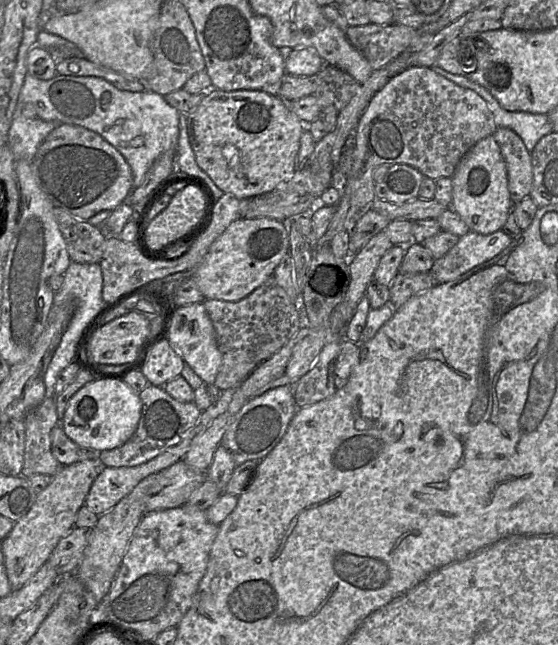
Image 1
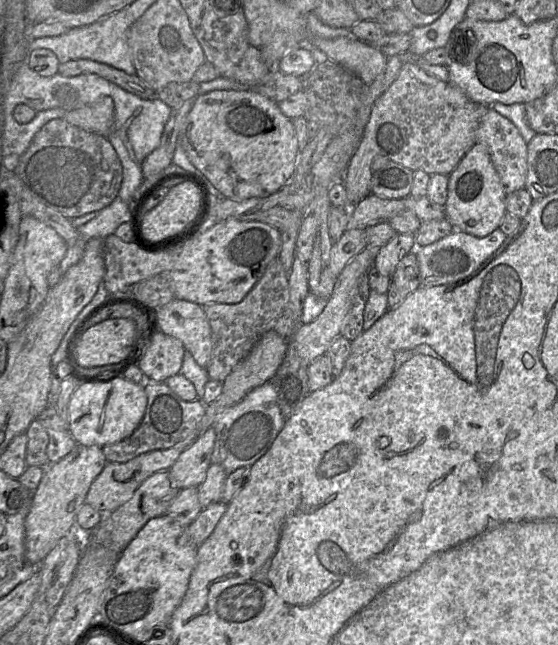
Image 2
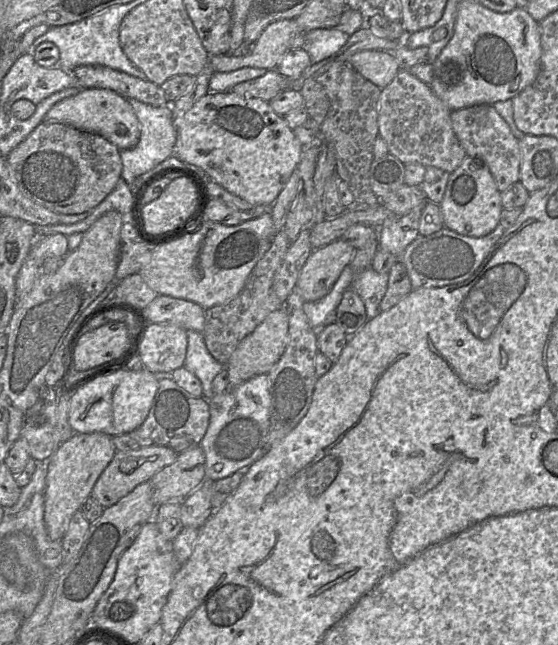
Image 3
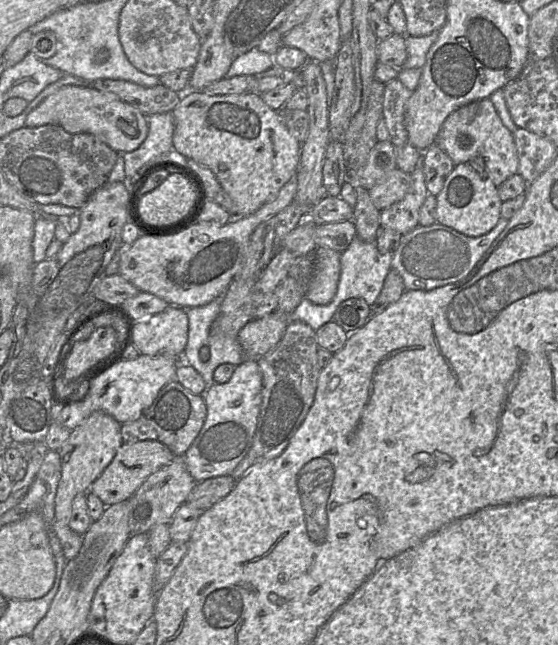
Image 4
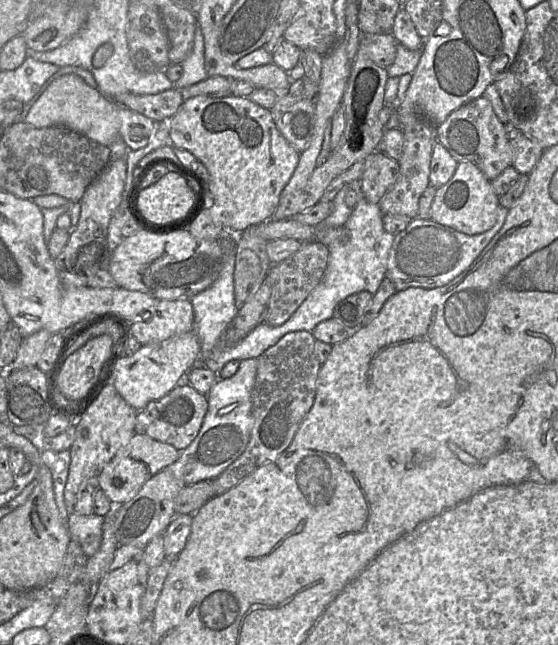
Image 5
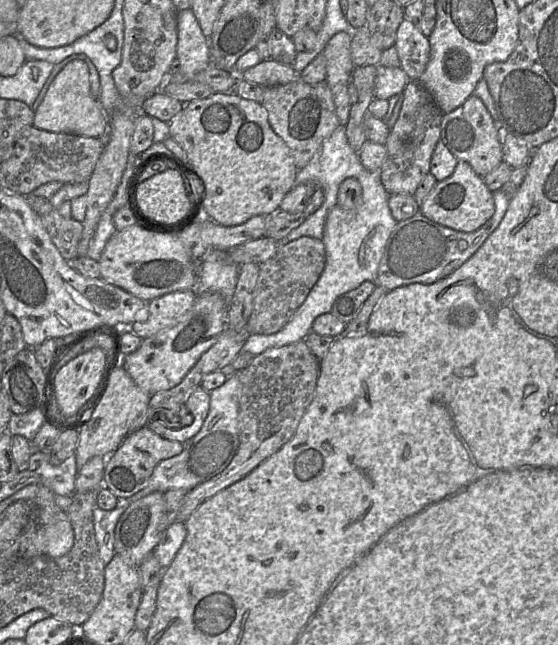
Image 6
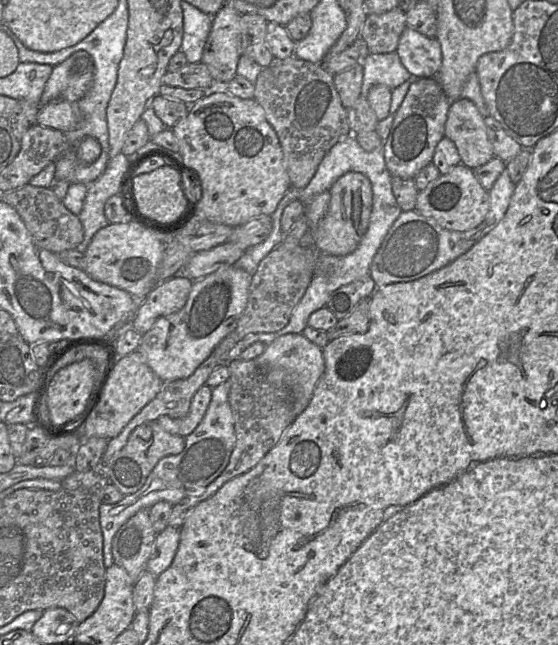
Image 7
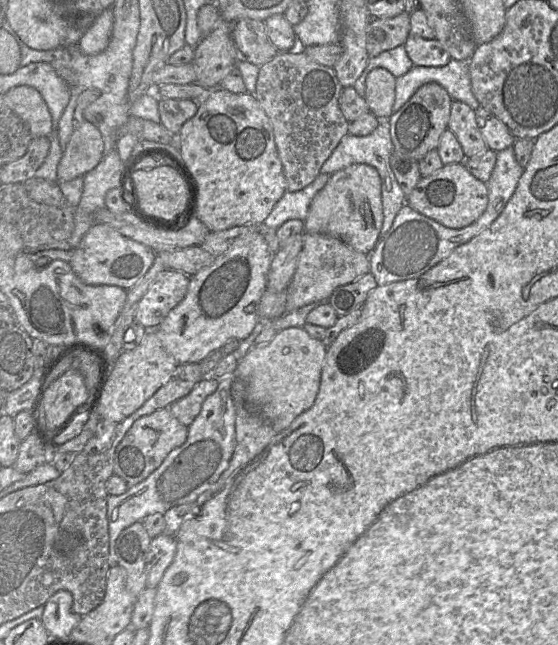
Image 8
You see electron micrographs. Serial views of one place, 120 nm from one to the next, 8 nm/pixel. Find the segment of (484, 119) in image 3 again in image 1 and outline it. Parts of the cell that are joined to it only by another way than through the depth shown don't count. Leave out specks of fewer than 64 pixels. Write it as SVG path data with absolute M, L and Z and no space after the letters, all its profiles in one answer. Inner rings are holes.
M498 127L492 134L507 167L508 189L513 203L530 196L533 185L531 152L513 130Z

